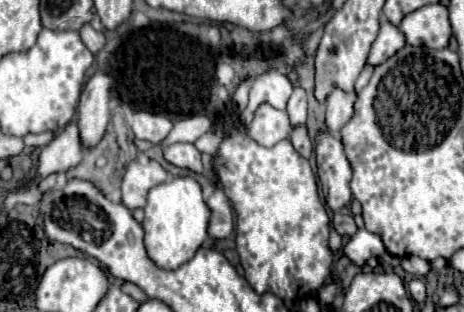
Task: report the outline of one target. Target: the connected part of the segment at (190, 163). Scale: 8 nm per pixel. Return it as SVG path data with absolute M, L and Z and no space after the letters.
M170 144L164 150L164 158L178 166L178 168L186 168L190 172L202 174L202 160L200 160L200 152L196 150L194 144Z

